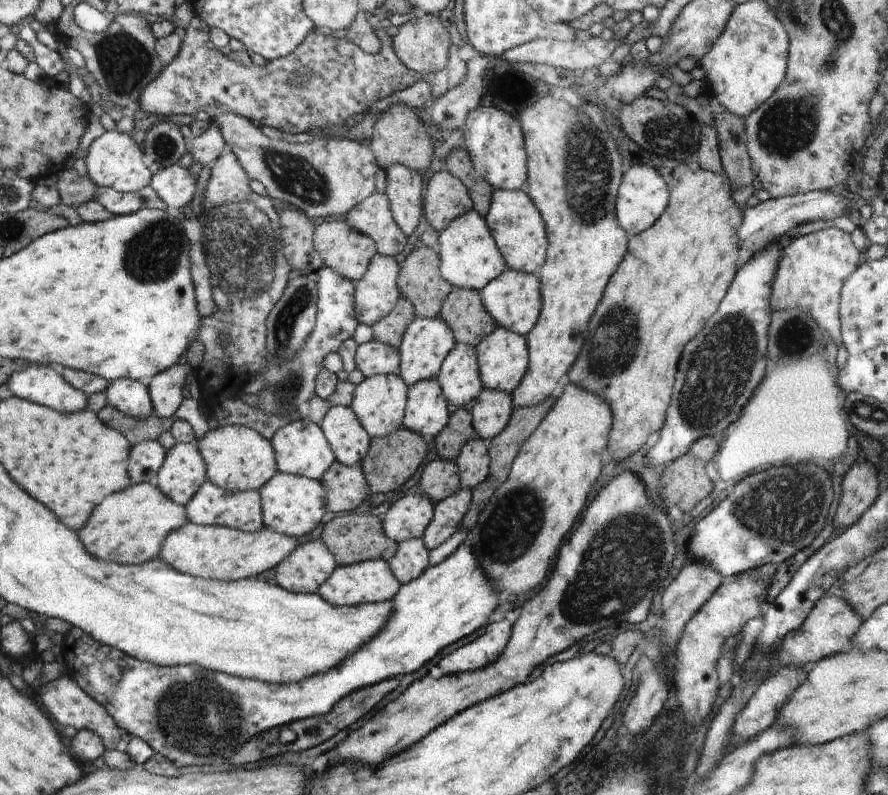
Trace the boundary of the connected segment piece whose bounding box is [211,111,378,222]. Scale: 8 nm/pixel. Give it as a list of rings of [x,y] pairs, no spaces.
[[[216,111],[212,114],[211,122],[217,125],[224,143],[232,147],[232,153],[235,158],[238,158],[248,178],[258,180],[272,199],[276,198],[276,200],[296,206],[315,222],[323,221],[328,216],[343,217],[351,211],[351,208],[358,206],[371,194],[376,193],[374,178],[378,164],[370,145],[338,137],[330,138],[330,140],[317,138],[304,144],[289,144],[284,140],[271,140],[251,121],[229,112]]]

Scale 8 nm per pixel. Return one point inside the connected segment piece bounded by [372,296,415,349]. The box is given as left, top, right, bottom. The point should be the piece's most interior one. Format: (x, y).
(390, 330)

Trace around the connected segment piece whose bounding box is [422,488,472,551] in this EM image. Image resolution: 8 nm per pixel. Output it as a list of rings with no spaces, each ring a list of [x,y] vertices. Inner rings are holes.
[[[460,488],[458,492],[435,503],[432,520],[422,536],[429,551],[438,548],[452,534],[458,532],[464,515],[471,505],[472,491],[468,488]]]

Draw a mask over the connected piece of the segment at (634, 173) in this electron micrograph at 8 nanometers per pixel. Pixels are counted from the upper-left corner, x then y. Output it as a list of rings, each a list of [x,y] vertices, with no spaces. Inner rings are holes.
[[[646,164],[631,165],[630,170],[623,174],[620,183],[617,201],[615,204],[616,218],[620,226],[628,236],[636,235],[650,228],[666,210],[670,200],[670,186],[664,181],[664,177],[654,168]]]

